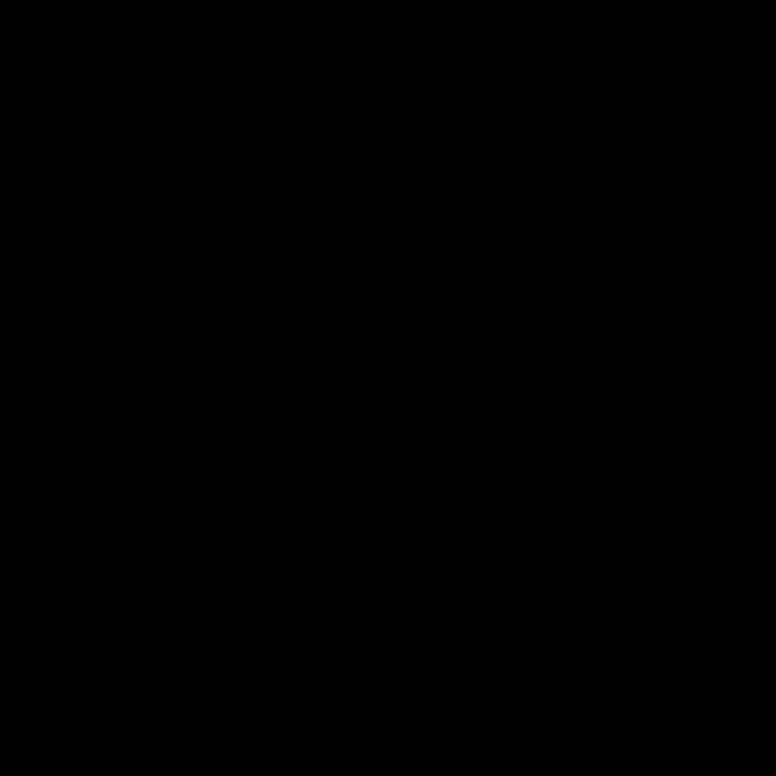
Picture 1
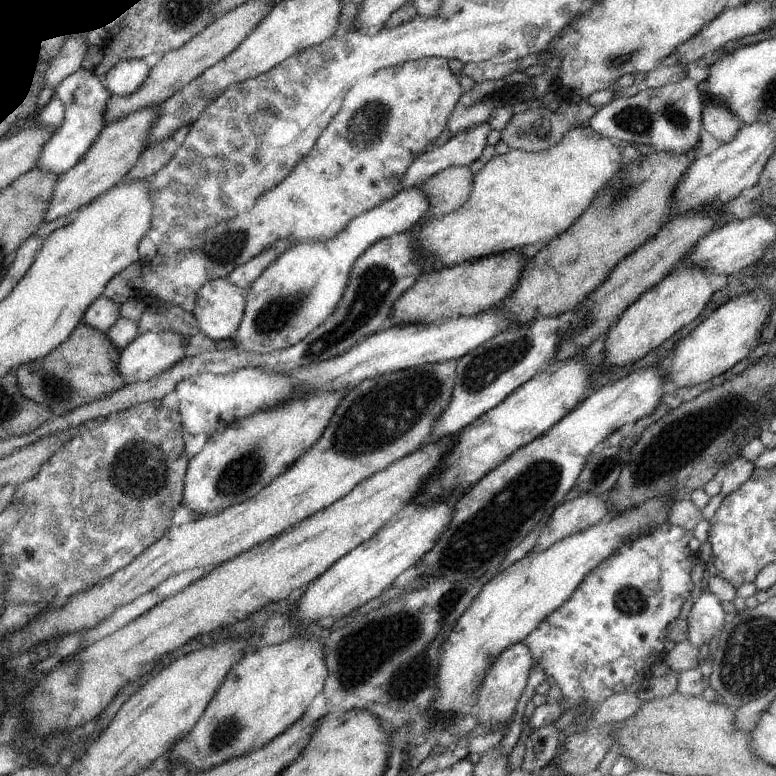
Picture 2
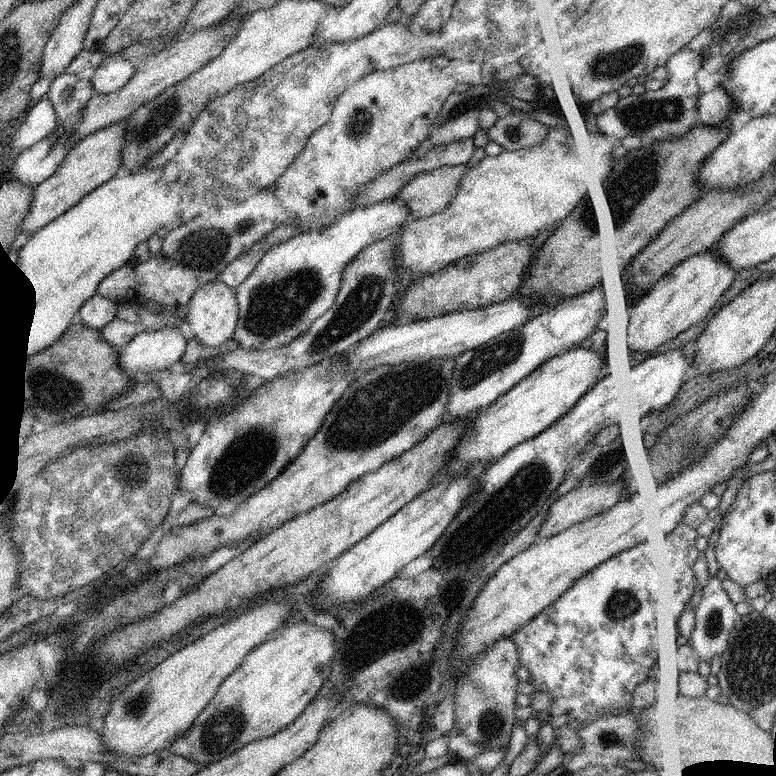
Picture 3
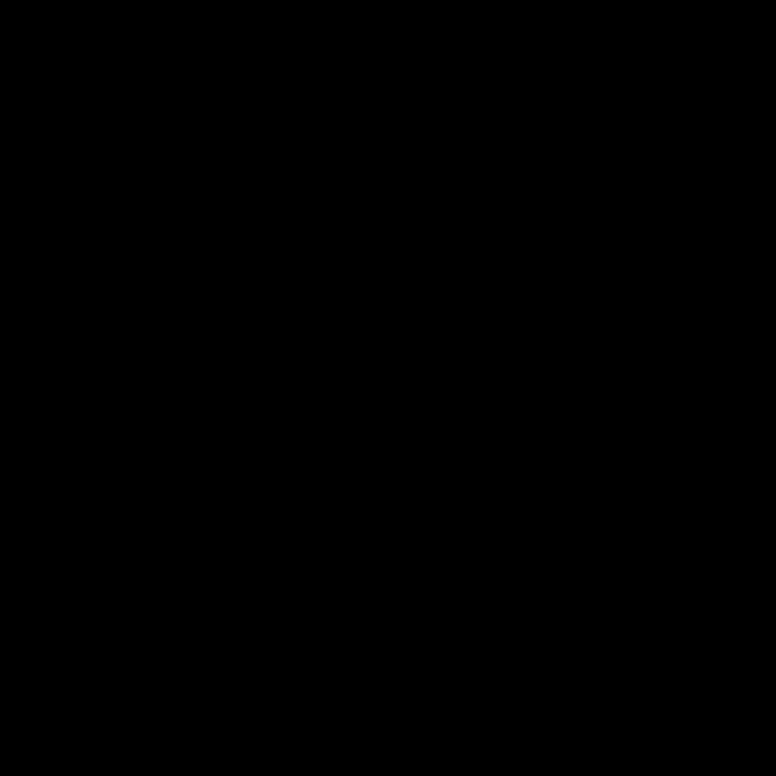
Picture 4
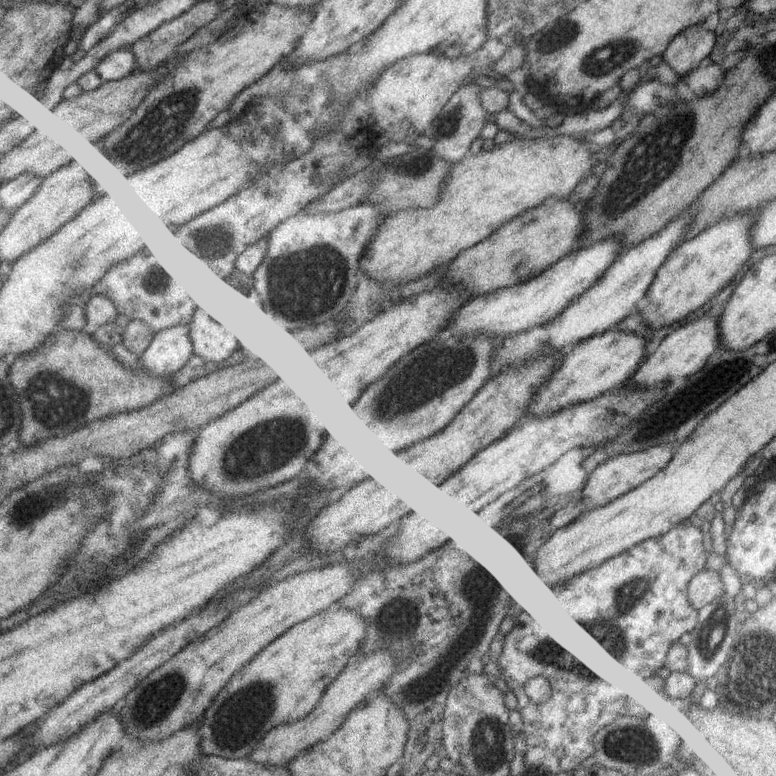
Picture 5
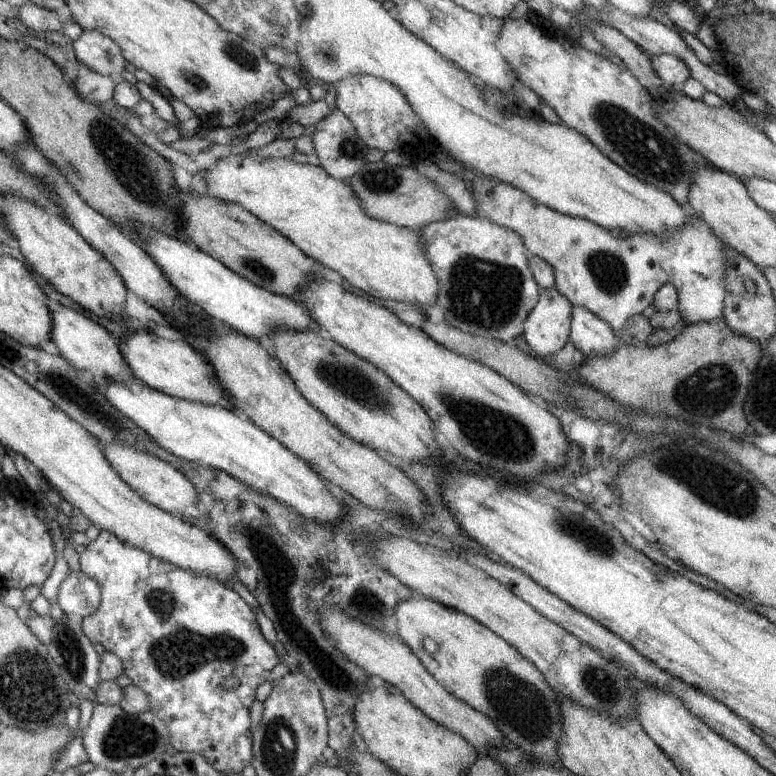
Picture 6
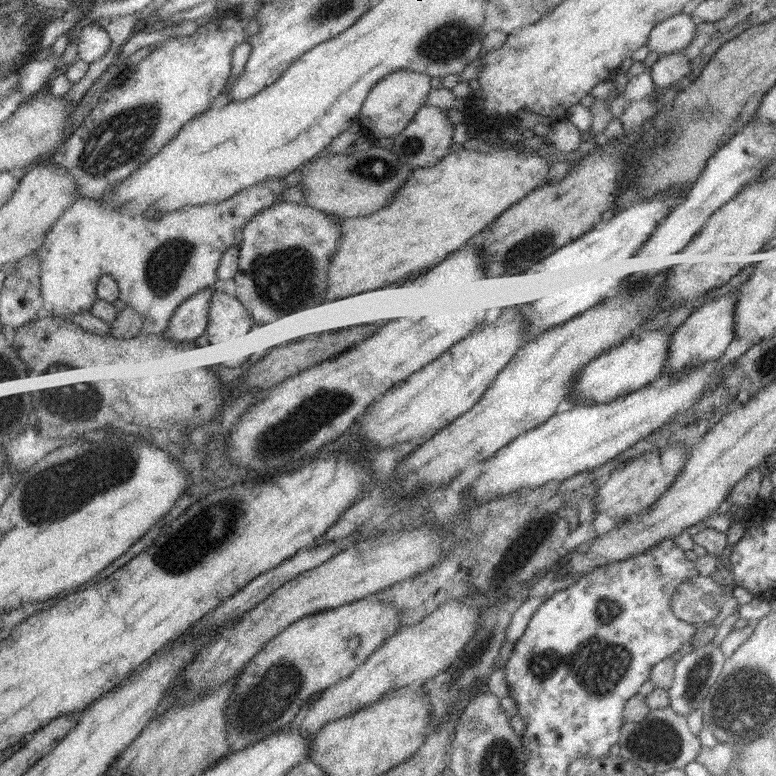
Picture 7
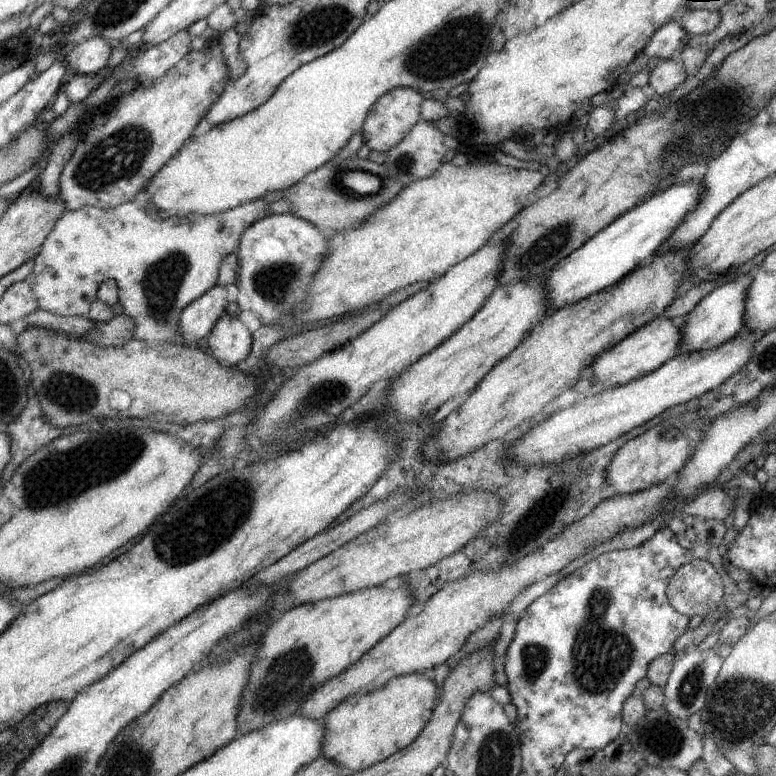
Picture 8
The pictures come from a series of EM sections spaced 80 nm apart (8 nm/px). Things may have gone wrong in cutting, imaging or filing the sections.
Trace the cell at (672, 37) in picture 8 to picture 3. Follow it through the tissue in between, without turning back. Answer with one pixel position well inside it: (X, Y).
(664, 116)

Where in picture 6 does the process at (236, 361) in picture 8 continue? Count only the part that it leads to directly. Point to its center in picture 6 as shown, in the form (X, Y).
(546, 331)

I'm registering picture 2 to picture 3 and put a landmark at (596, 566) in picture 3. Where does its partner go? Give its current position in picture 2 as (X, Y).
(604, 565)

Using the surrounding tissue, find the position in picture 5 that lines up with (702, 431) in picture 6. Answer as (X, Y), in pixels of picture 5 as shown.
(61, 443)

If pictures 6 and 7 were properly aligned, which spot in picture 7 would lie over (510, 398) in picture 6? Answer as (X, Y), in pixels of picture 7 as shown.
(267, 407)

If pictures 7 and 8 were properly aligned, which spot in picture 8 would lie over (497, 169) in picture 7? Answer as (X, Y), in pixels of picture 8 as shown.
(499, 181)

